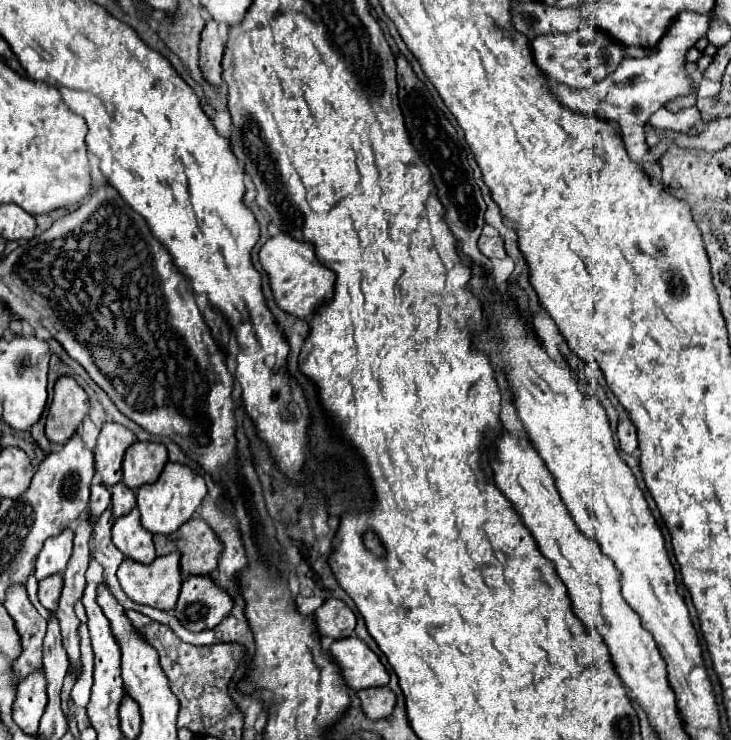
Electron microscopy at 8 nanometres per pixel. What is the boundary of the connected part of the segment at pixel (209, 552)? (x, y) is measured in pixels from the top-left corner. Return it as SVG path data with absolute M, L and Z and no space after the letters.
M192 518L186 526L180 526L174 534L156 534L154 546L158 556L180 552L182 574L210 574L218 568L222 556L222 542L216 538L216 532L208 528L202 518Z

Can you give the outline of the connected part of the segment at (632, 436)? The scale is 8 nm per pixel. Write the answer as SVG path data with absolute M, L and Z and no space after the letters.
M626 418L626 420L622 420L622 422L618 424L616 434L618 434L620 450L626 452L626 454L634 454L636 448L638 448L638 440L636 440L636 428L634 428L634 424L630 422L630 418Z

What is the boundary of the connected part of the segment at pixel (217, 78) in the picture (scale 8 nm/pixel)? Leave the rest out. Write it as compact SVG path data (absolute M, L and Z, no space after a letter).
M208 20L200 42L200 68L204 78L214 86L224 84L222 58L224 58L224 44L218 38L218 24L214 20Z

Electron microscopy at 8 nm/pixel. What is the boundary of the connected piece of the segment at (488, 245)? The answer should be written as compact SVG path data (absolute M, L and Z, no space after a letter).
M480 236L478 238L478 250L486 256L486 258L506 258L504 252L504 242L500 236Z

